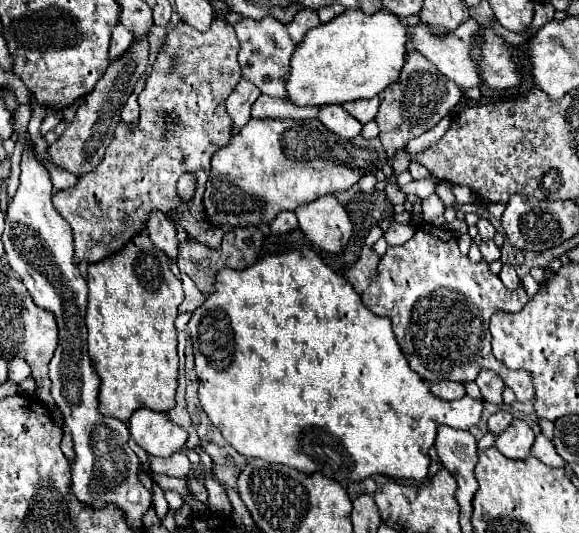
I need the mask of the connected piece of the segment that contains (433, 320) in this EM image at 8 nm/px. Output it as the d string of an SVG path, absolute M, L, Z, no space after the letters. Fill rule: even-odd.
M422 224L416 228L416 234L402 246L390 246L386 254L378 262L378 274L370 282L370 286L362 292L362 302L366 308L370 308L376 316L388 316L392 320L392 328L396 334L396 340L412 366L414 372L420 374L426 382L474 382L480 370L494 370L506 386L510 386L520 402L526 402L534 396L534 384L532 376L526 370L510 370L492 354L492 334L490 334L490 316L496 310L504 312L520 312L526 302L526 290L518 288L516 292L508 290L502 280L490 272L486 262L474 264L468 256L460 254L456 236L446 228L436 228L432 224Z

